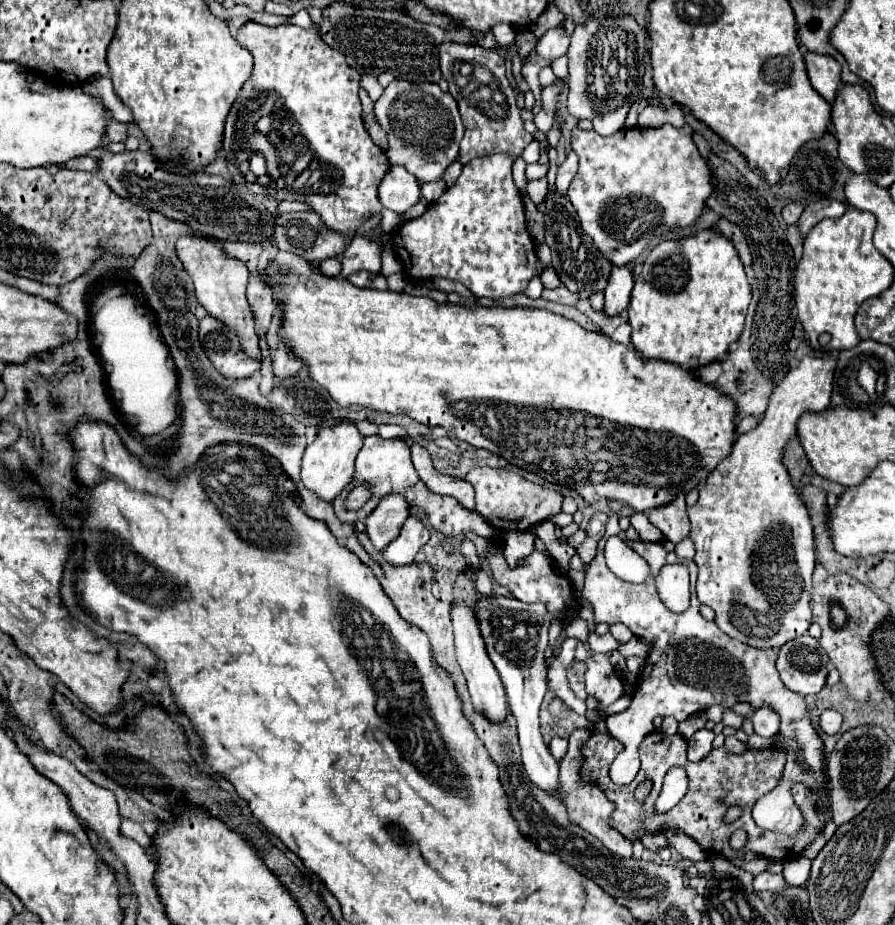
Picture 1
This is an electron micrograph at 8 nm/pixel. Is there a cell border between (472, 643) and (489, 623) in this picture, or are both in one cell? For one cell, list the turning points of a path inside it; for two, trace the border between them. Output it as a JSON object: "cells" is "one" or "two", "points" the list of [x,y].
{"cells":"two","points":[[474,608],[474,615],[476,616],[480,635],[485,643],[486,653],[494,664],[496,671],[498,671],[504,688]]}

